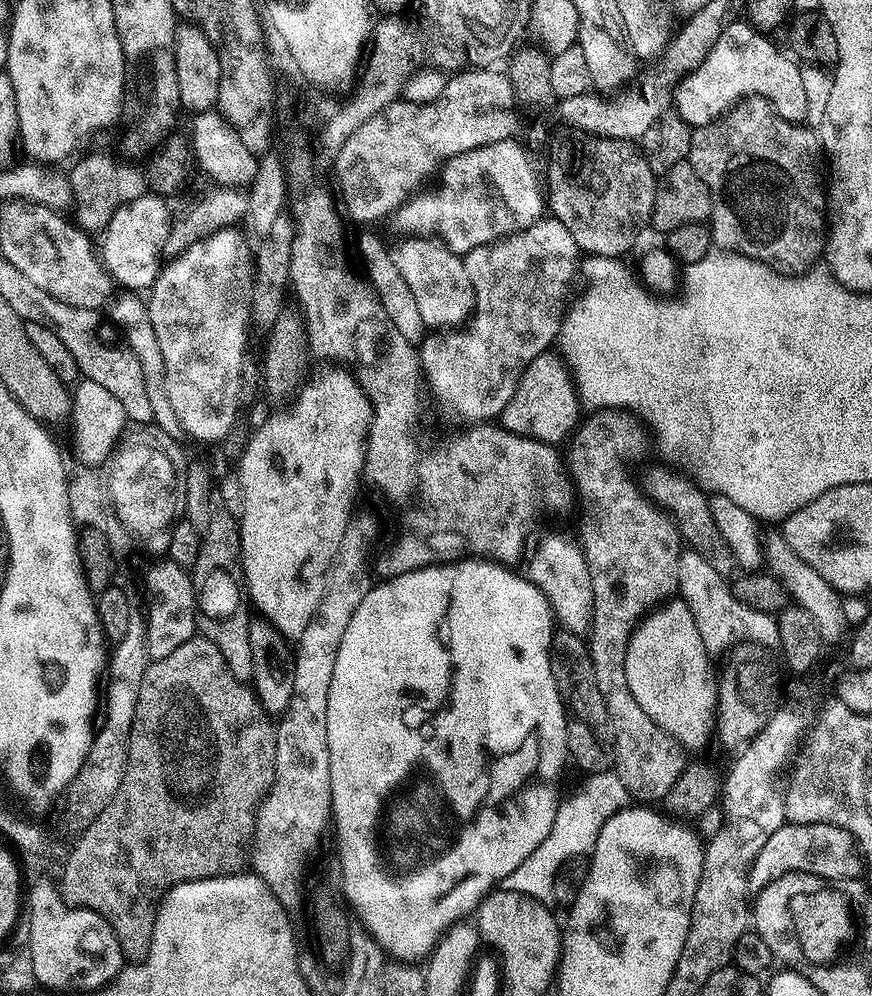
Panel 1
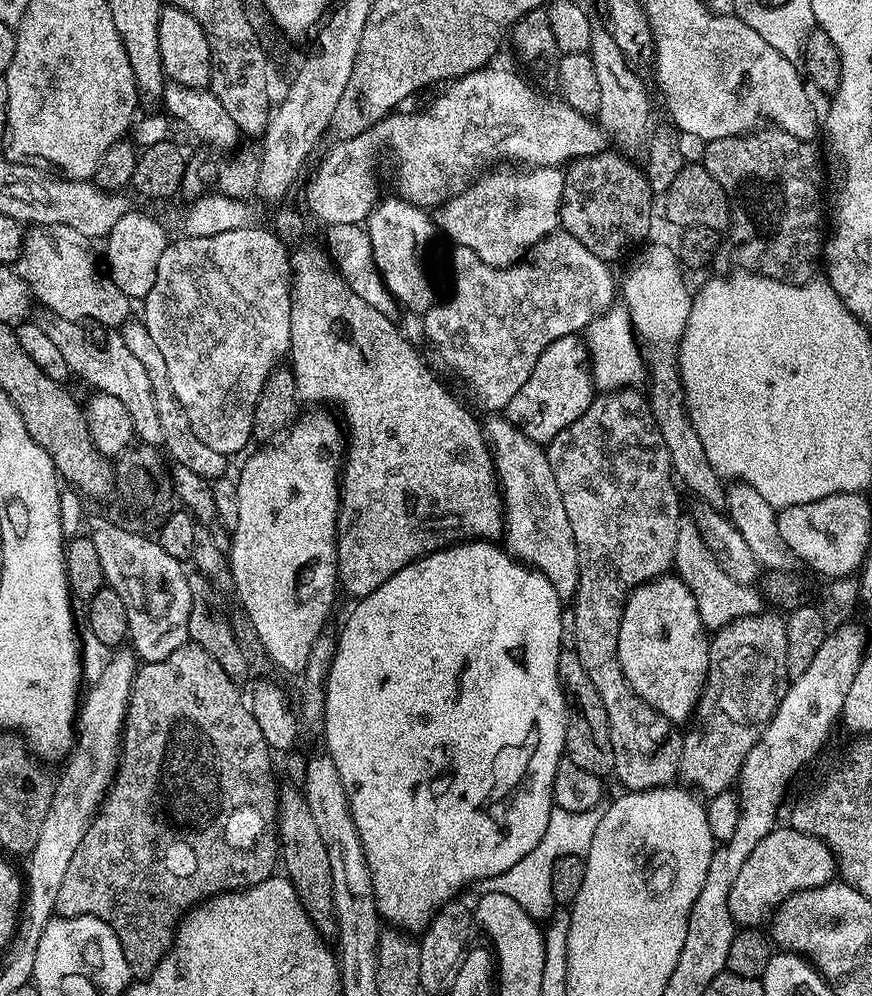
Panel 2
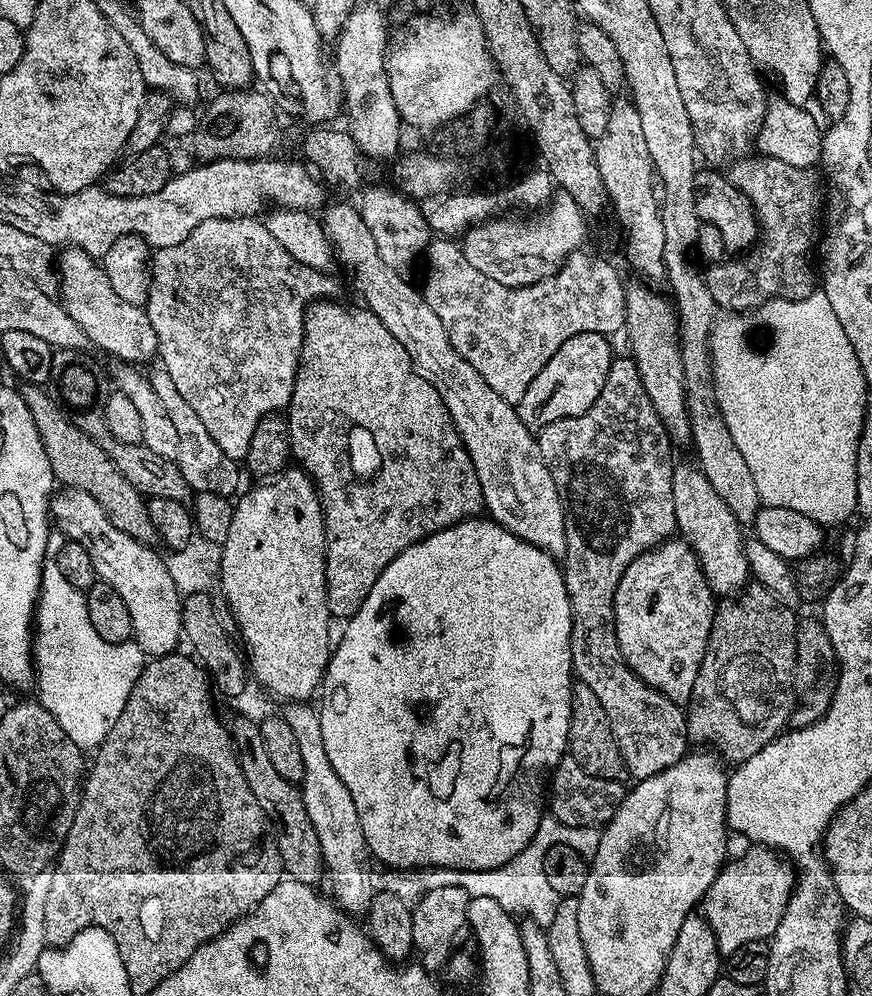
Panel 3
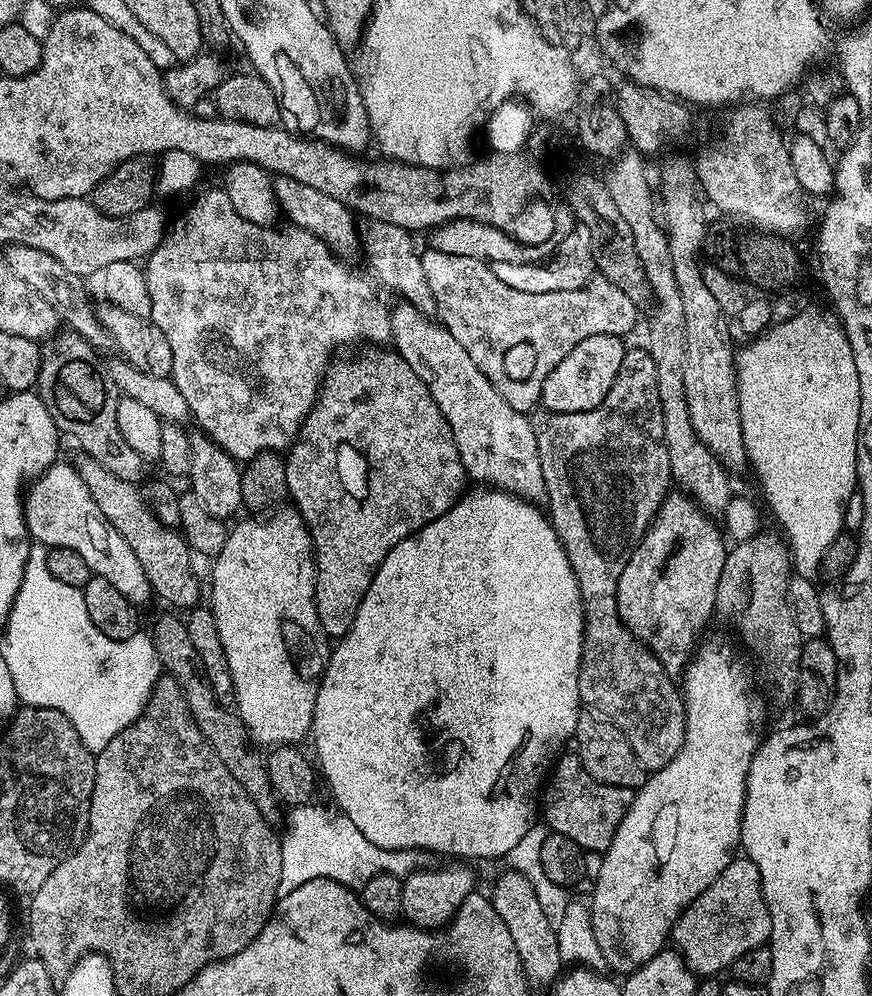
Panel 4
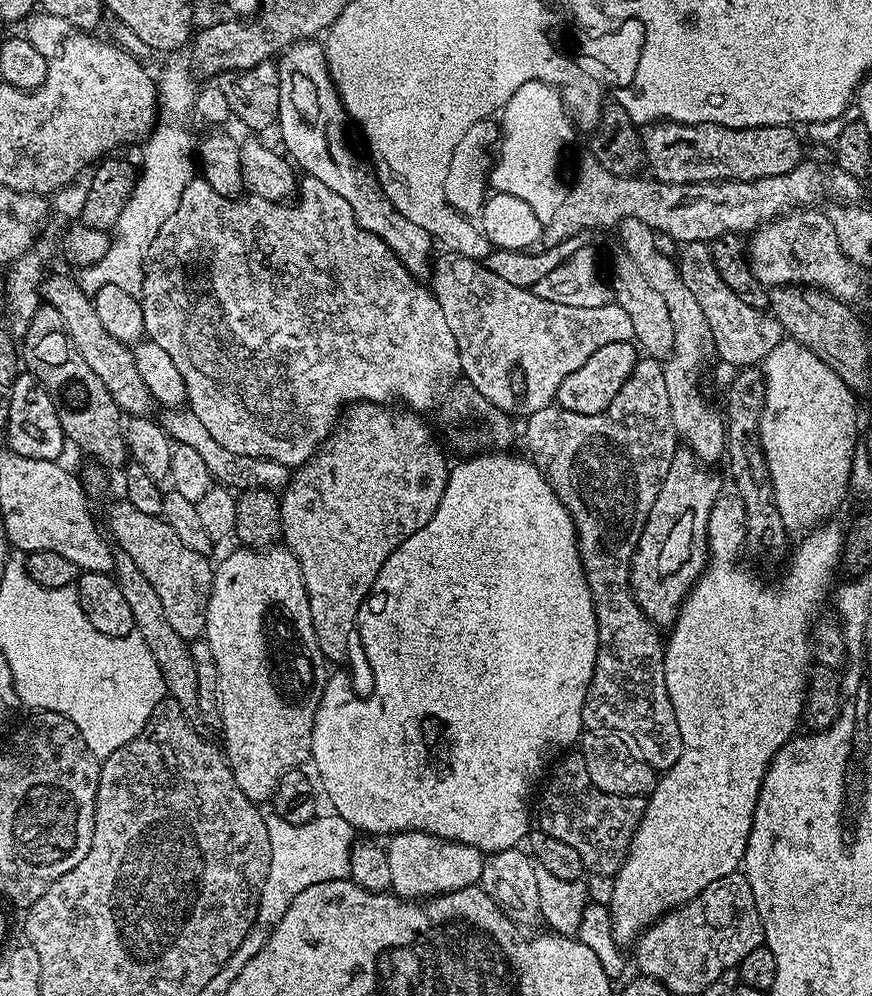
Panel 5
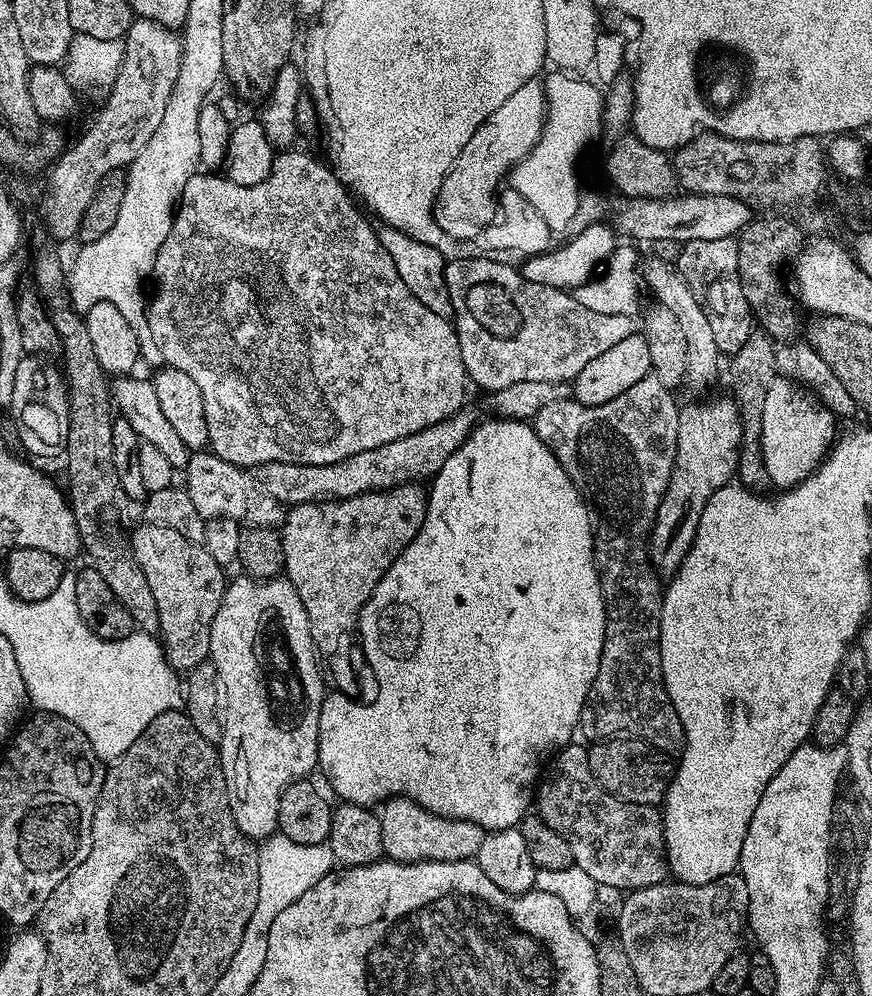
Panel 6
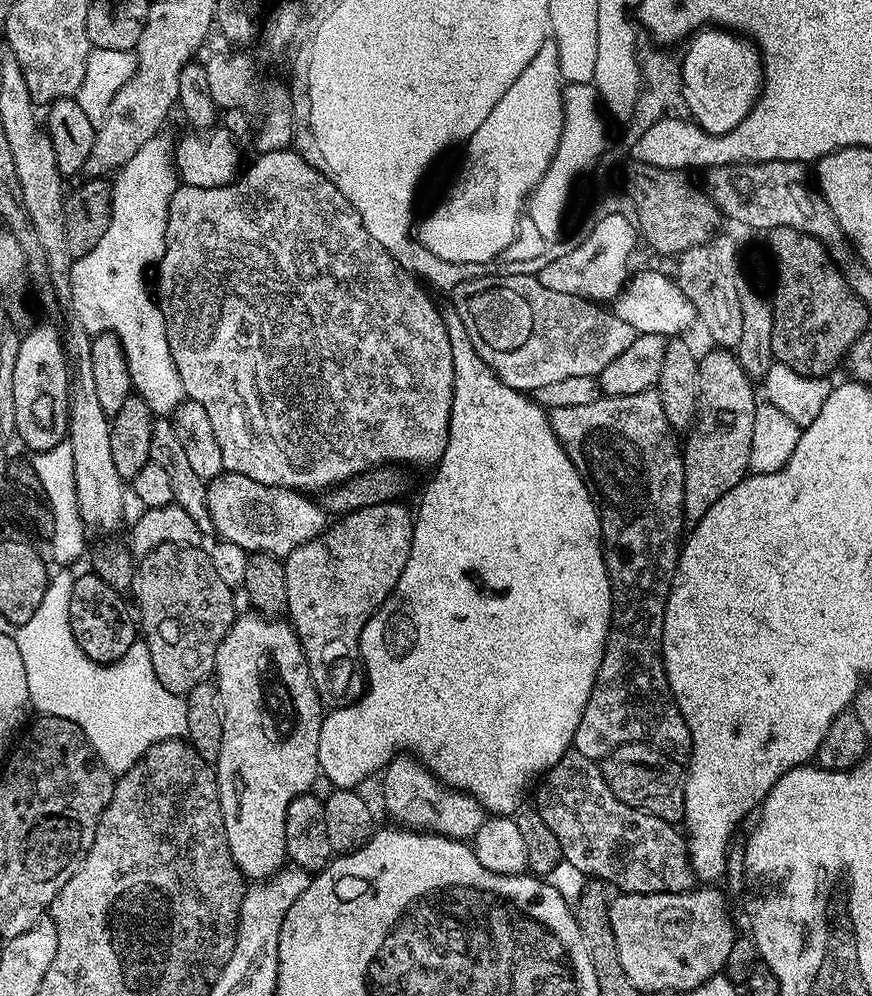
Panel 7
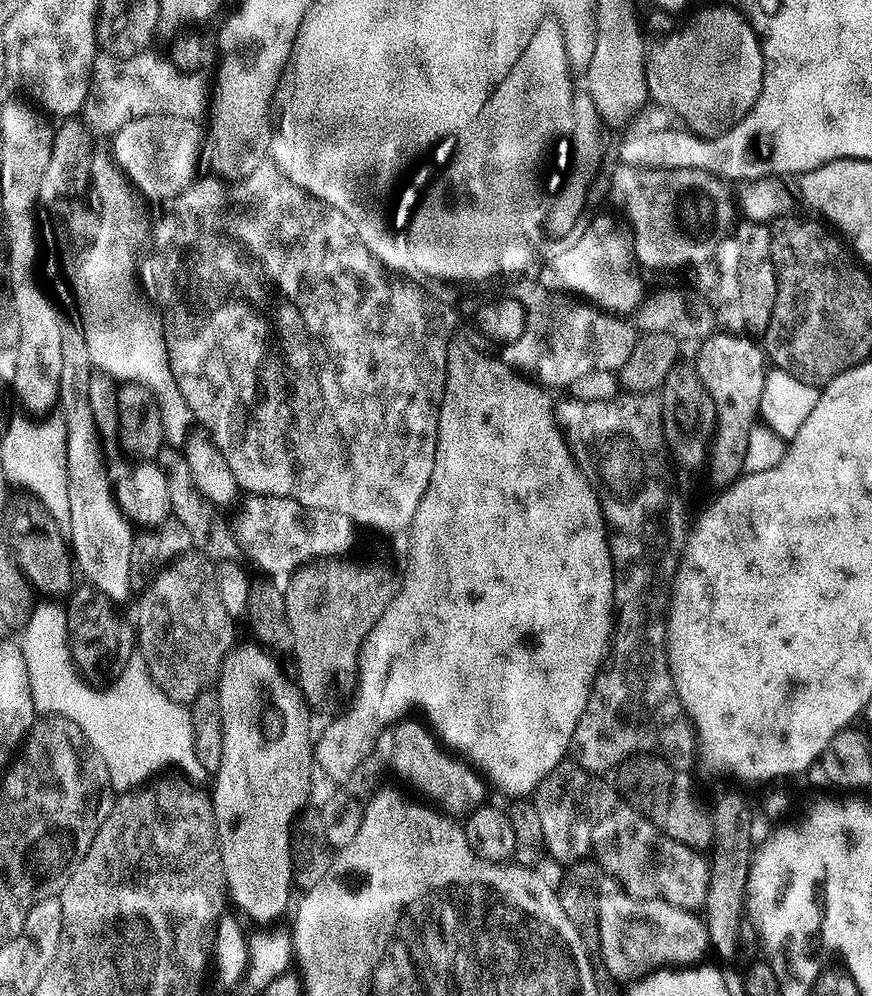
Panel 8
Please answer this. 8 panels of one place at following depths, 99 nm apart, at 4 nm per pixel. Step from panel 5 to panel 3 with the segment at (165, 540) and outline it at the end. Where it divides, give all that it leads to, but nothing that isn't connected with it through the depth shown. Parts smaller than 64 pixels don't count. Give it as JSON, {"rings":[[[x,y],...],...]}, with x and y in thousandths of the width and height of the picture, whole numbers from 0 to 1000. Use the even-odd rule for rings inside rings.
{"rings":[[[32,388],[26,391],[25,404],[34,412],[39,420],[39,428],[44,428],[44,436],[48,440],[48,448],[53,452],[53,460],[57,460],[57,472],[65,483],[70,482],[73,490],[99,492],[112,508],[117,508],[119,515],[140,532],[140,536],[149,536],[158,544],[174,548],[180,545],[181,539],[177,532],[177,524],[172,524],[170,502],[161,496],[140,478],[122,452],[117,452],[108,440],[99,435],[79,421],[78,415],[52,391],[46,388]]]}

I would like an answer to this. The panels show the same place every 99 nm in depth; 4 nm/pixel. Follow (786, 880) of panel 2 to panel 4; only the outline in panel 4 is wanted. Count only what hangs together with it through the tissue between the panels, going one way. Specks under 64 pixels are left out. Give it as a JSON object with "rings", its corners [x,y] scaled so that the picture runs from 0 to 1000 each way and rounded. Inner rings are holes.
{"rings":[[[842,861],[780,917],[768,944],[780,961],[789,965],[790,974],[807,982],[823,979],[829,972],[838,973],[839,967],[851,962],[856,954],[877,951],[884,942],[885,923],[872,893],[867,866],[857,861]]]}

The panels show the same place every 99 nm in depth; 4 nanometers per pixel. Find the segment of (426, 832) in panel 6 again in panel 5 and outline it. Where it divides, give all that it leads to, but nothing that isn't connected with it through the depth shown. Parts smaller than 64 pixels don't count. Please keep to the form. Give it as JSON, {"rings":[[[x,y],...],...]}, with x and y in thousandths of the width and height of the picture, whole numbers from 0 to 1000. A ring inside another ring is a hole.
{"rings":[[[455,835],[444,844],[448,895],[460,904],[489,904],[510,896],[539,892],[550,887],[556,856],[524,843],[508,843],[487,835]]]}

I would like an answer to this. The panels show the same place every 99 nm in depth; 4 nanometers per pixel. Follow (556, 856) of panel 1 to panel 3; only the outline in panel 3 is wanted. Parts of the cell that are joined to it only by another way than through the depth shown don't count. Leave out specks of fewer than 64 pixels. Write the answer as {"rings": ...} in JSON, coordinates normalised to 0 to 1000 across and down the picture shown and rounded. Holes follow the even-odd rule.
{"rings":[[[632,817],[619,820],[619,828],[612,837],[612,841],[585,865],[571,869],[567,873],[525,873],[524,871],[470,871],[467,873],[450,873],[444,878],[444,891],[461,902],[469,910],[475,910],[493,894],[507,894],[507,890],[525,890],[525,894],[534,894],[539,902],[564,902],[571,906],[571,910],[579,912],[596,922],[612,925],[617,930],[627,934],[635,917],[640,914],[640,906],[644,901],[632,892],[631,886],[626,886],[626,873],[624,862],[635,849],[648,847],[656,855],[662,855],[671,863],[678,864],[681,857],[686,857],[686,845],[688,844],[689,832],[677,829],[649,829],[640,825],[640,821]]]}

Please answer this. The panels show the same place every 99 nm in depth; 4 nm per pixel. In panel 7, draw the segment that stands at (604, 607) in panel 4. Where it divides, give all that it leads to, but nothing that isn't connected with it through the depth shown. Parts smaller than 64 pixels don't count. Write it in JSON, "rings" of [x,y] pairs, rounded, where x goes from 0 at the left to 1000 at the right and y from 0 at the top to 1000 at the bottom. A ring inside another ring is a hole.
{"rings":[[[752,392],[733,394],[721,398],[689,397],[687,402],[675,404],[673,408],[644,408],[643,410],[632,411],[631,421],[640,444],[649,452],[654,464],[672,484],[675,494],[679,495],[687,509],[688,537],[693,548],[693,563],[695,564],[695,572],[702,589],[702,628],[697,630],[697,646],[693,648],[693,660],[688,666],[679,696],[672,705],[672,713],[667,713],[667,725],[663,725],[663,733],[656,742],[656,751],[663,757],[672,757],[672,761],[688,765],[692,764],[693,760],[698,759],[705,751],[714,747],[743,747],[747,751],[761,755],[771,763],[776,765],[788,764],[789,758],[794,755],[794,738],[778,713],[774,701],[771,699],[766,682],[761,676],[761,658],[757,656],[766,593],[771,587],[771,576],[775,572],[775,564],[780,560],[782,535],[787,530],[784,520],[784,460],[778,442],[775,446],[776,435],[764,420],[764,412],[759,412],[759,400],[756,393]]]}

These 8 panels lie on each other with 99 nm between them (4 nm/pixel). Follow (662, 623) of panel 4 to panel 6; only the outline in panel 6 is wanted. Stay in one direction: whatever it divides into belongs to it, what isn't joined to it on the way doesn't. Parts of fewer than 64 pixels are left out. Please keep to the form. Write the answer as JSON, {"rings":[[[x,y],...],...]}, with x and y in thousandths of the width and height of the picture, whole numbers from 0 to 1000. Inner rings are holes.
{"rings":[[[838,397],[821,398],[808,406],[786,405],[781,409],[773,472],[768,476],[764,496],[755,508],[752,525],[748,527],[748,536],[743,540],[743,556],[753,575],[769,576],[780,571],[780,565],[796,544],[800,520],[805,520],[805,512],[814,496],[822,494],[844,478],[852,443],[849,410]]]}

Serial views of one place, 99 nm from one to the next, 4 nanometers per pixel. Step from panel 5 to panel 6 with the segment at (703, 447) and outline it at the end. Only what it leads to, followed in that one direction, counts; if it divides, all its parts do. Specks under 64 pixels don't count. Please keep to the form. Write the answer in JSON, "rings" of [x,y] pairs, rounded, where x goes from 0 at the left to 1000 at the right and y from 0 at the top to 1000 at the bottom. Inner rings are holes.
{"rings":[[[748,257],[740,260],[736,265],[736,281],[745,292],[752,296],[751,304],[756,308],[768,311],[773,319],[782,327],[782,335],[787,339],[787,382],[798,390],[807,390],[821,382],[821,372],[826,369],[828,354],[823,351],[823,343],[819,343],[819,335],[814,331],[814,323],[810,320],[807,308],[791,291],[791,287],[784,282],[779,269],[769,260],[760,261],[757,257]]]}

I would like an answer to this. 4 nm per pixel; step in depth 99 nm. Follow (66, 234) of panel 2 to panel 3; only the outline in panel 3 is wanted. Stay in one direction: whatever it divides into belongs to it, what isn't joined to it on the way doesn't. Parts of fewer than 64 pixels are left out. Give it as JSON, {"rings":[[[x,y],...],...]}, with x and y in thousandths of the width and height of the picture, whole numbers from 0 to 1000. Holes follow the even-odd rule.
{"rings":[[[78,247],[68,254],[67,268],[67,301],[110,349],[120,349],[134,357],[138,363],[146,363],[151,367],[164,366],[164,361],[180,360],[183,352],[181,335],[177,335],[177,327],[172,327],[169,312],[153,307],[150,303],[143,303],[136,295],[131,295],[131,287],[126,287],[126,279],[122,279],[116,262],[111,258],[99,255],[99,251],[93,249]]]}

